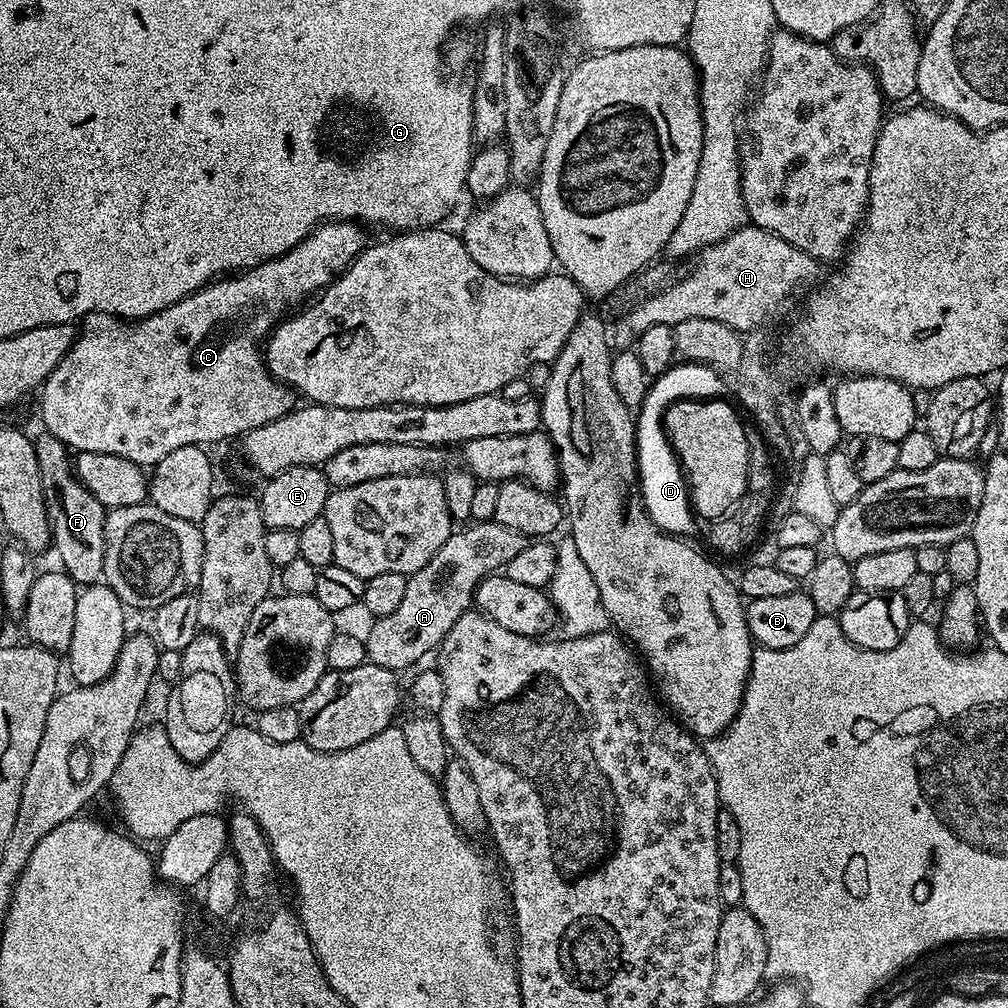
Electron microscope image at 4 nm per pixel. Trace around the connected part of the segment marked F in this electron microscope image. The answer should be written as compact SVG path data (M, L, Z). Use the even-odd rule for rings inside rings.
M47 434L35 437L38 470L42 478L42 494L52 527L51 547L56 548L59 567L77 585L95 584L104 575L104 518L106 510L94 494L76 476L74 456L67 444Z

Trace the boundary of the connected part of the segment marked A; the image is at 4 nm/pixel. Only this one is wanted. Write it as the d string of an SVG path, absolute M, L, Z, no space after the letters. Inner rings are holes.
M472 522L464 527L468 526L469 528L464 528L461 532L460 529L453 531L446 538L446 542L442 542L438 554L434 554L434 558L430 558L426 566L408 576L402 606L398 606L394 614L386 614L371 621L372 629L364 640L371 663L382 666L385 670L401 670L400 668L408 668L411 664L418 663L427 652L435 653L444 643L454 622L458 622L458 618L462 618L462 614L473 607L476 587L484 581L484 577L507 569L510 558L514 558L514 554L519 554L521 550L526 550L530 543L530 537L518 530L510 530L510 526L495 522Z

